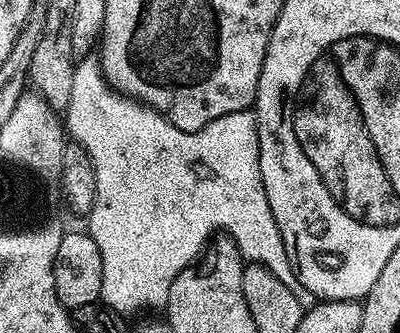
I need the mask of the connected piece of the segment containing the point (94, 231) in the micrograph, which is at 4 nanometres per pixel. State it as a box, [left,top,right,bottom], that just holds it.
[65,55,301,315]

